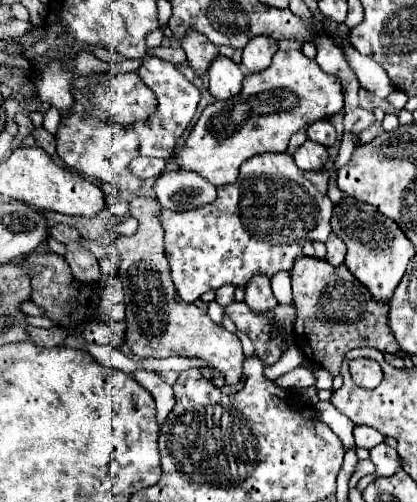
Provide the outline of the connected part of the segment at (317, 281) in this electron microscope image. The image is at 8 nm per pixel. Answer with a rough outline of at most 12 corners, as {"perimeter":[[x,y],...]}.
{"perimeter":[[298,256],[290,268],[302,354],[340,374],[346,352],[400,350],[350,270]]}

